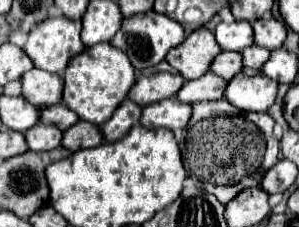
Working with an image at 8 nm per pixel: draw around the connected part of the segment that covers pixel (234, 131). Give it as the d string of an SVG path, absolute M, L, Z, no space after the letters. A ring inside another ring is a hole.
M221 98L213 102L195 102L191 106L191 124L199 124L199 128L191 132L191 142L185 140L185 168L189 168L189 172L201 182L201 188L213 192L221 204L227 204L243 188L259 186L261 176L277 162L279 140L275 138L273 130L269 132L271 144L269 148L265 148L263 132L255 128L255 124L249 122L245 116L241 116L241 112L227 100ZM215 138L219 138L219 142L215 142Z

